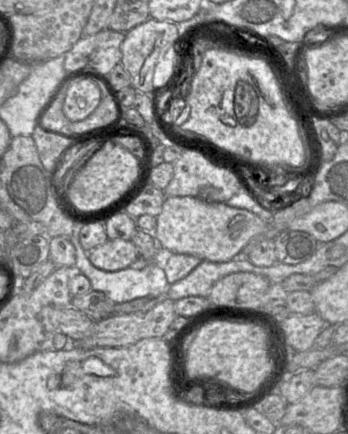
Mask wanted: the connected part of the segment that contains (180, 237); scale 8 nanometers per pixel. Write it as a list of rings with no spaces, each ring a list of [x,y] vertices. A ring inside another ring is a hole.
[[[191,196],[166,197],[161,213],[156,217],[153,235],[163,252],[163,256],[176,253],[187,254],[196,256],[201,260],[220,263],[236,257],[253,236],[267,228],[268,222],[247,209],[228,206],[226,202],[209,202]]]

